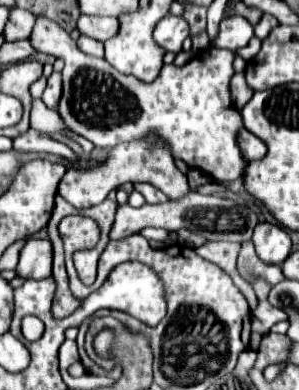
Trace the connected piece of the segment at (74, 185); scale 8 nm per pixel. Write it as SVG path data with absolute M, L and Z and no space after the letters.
M153 135L149 139L145 139L145 143L123 143L115 149L111 149L109 153L109 159L93 169L69 169L61 183L59 183L59 195L63 199L67 199L67 203L71 203L73 207L77 209L87 209L87 207L93 207L93 205L99 205L109 191L117 189L119 185L131 181L147 181L151 185L155 185L157 189L161 189L171 201L177 201L181 197L185 197L191 187L187 183L187 177L175 167L173 163L173 157L169 153L169 149L165 147L165 143L159 141L159 145L153 145Z

